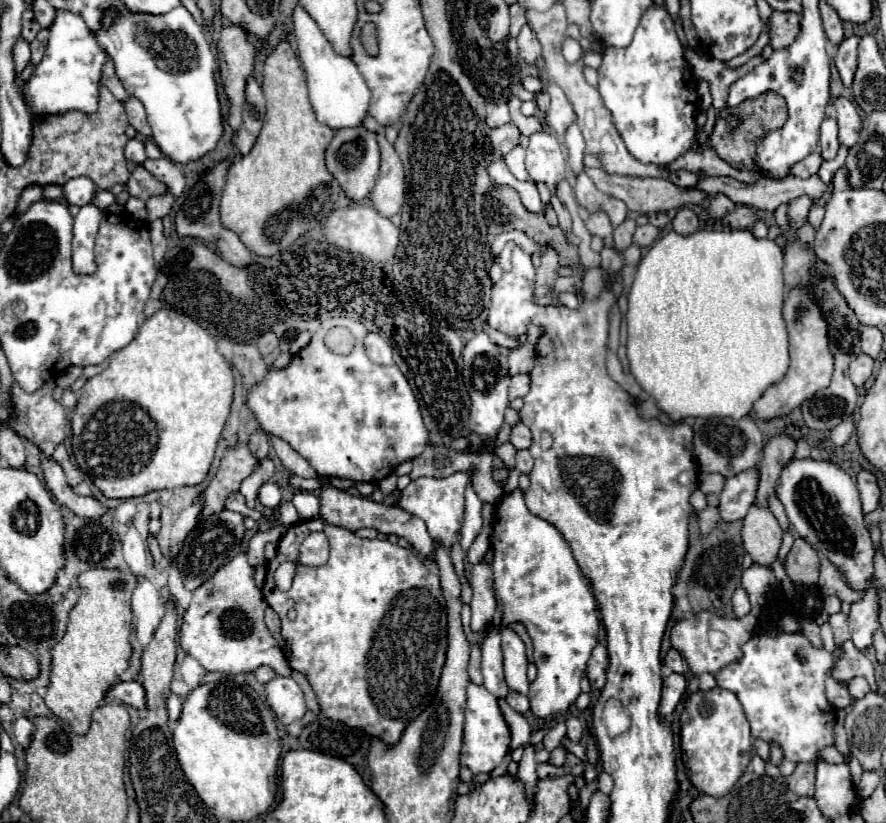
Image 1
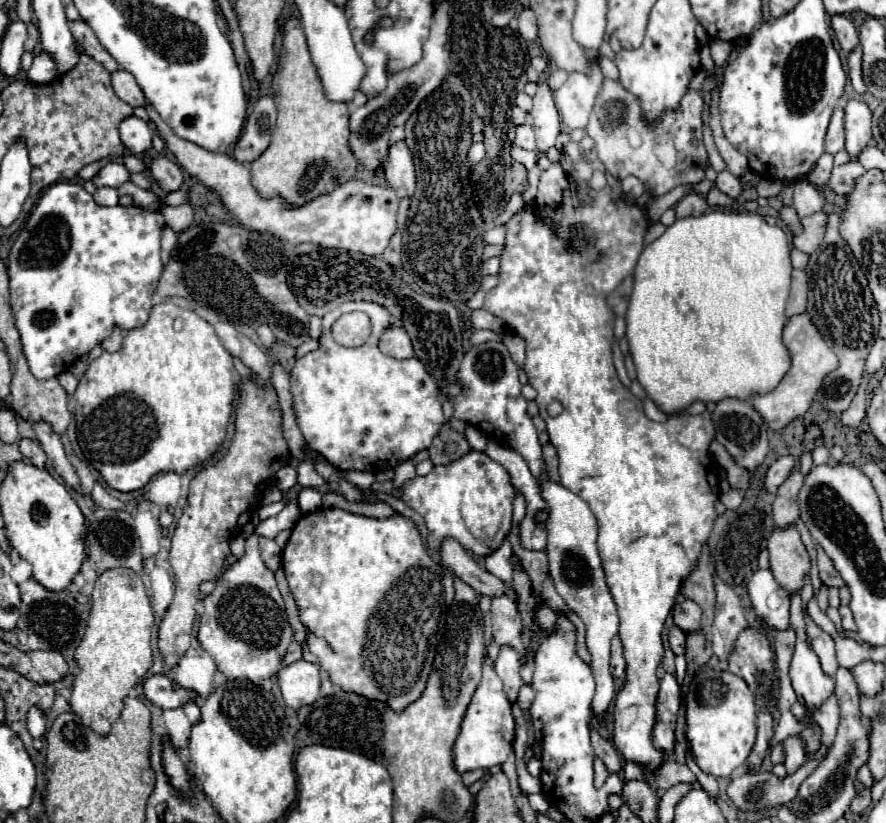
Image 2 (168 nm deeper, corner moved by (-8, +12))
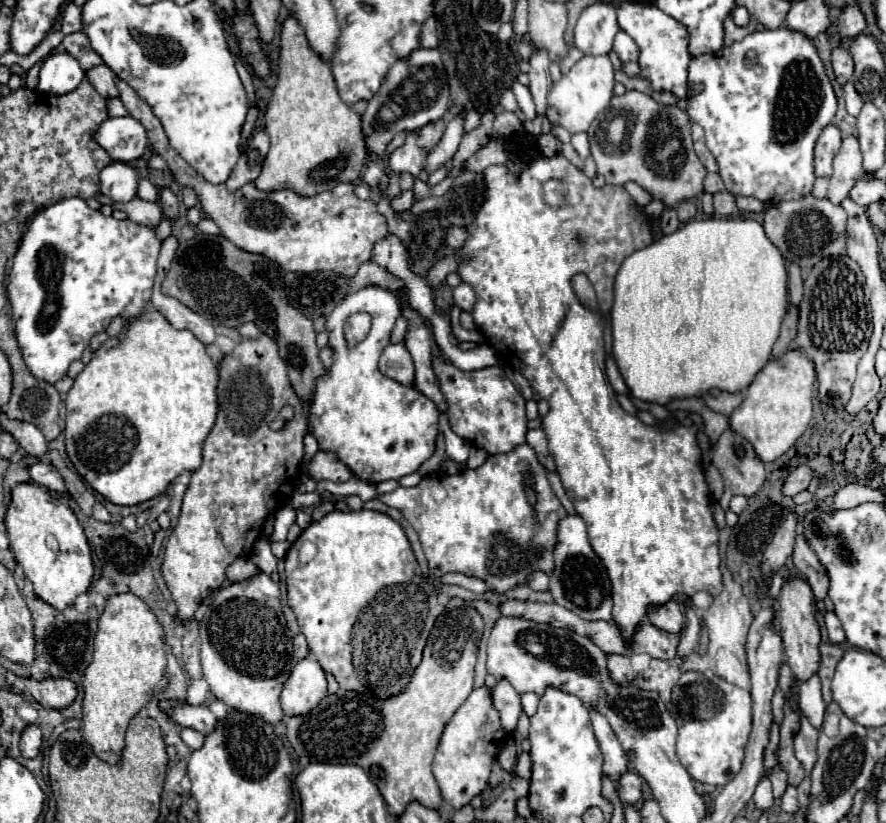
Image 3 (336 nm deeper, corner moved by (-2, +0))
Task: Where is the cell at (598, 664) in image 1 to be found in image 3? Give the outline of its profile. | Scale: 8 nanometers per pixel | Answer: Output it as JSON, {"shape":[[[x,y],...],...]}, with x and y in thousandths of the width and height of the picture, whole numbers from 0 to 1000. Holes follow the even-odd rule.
{"shape":[[[684,796],[686,801],[686,815],[688,815],[688,825],[693,825],[693,830],[698,832],[707,832],[709,827],[716,825],[716,815],[711,808],[711,801],[704,796]]]}

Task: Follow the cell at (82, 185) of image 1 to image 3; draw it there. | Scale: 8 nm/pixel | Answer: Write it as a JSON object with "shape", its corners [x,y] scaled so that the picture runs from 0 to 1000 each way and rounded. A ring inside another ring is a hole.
{"shape":[[[126,198],[113,210],[113,232],[126,244],[147,244],[153,239],[156,210],[142,198]]]}

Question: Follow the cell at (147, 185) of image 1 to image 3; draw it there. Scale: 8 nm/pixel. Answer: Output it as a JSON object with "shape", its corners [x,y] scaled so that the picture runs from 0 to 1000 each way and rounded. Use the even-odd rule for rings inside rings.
{"shape":[[[187,227],[187,230],[181,232],[181,249],[183,249],[183,256],[185,256],[185,261],[190,266],[199,266],[201,264],[203,247],[201,247],[201,239],[194,235],[194,230]]]}

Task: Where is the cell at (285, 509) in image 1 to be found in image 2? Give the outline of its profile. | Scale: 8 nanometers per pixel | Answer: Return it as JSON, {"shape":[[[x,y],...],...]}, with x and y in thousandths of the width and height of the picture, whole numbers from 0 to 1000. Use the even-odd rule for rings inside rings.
{"shape":[[[330,609],[312,628],[293,633],[289,645],[278,655],[278,674],[253,694],[253,699],[244,706],[242,721],[230,728],[223,779],[257,825],[275,825],[296,832],[312,823],[321,810],[318,801],[325,784],[332,779],[332,767],[323,752],[321,728],[314,718],[309,696],[298,687],[296,677],[291,677],[291,652],[312,652],[318,643],[332,640],[339,631],[336,618],[336,611]]]}

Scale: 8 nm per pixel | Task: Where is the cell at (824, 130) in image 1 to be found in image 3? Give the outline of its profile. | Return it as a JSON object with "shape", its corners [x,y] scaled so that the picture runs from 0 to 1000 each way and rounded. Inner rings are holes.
{"shape":[[[935,152],[928,159],[928,164],[921,171],[921,181],[919,181],[921,213],[926,213],[926,215],[939,213],[939,193],[948,181],[948,171],[950,171],[950,162],[944,152]]]}

